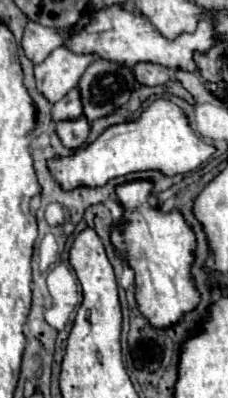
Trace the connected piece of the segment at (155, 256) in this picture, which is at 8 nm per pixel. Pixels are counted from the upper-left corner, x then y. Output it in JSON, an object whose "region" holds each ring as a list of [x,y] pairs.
{"region":[[[132,181],[116,187],[120,205],[126,211],[126,221],[112,229],[112,243],[136,273],[136,301],[140,311],[154,327],[164,329],[198,305],[200,297],[190,275],[196,237],[178,211],[158,211],[158,207],[152,205],[150,191],[150,181]]]}

